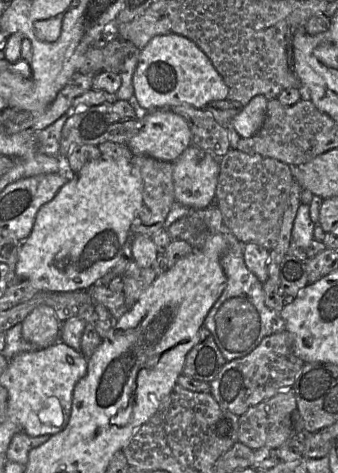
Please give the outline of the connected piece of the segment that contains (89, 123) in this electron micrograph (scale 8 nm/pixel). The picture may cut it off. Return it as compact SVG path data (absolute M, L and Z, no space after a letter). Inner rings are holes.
M118 100L93 106L68 118L61 132L59 155L68 157L71 150L78 145L96 145L110 141L127 145L129 140L141 129L139 118L128 101Z

